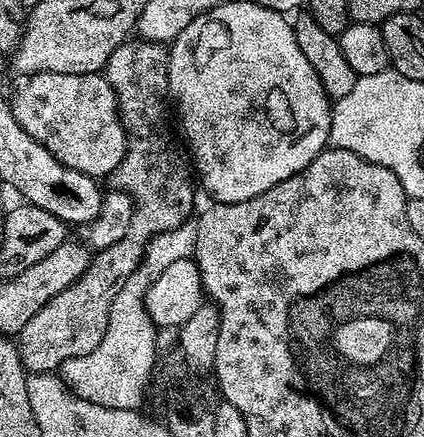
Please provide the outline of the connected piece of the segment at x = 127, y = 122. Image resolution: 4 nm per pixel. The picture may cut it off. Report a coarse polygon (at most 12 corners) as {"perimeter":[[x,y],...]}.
{"perimeter":[[127,39],[104,76],[126,129],[128,235],[17,333],[27,374],[96,351],[147,245],[191,220],[166,122],[167,46]]}

